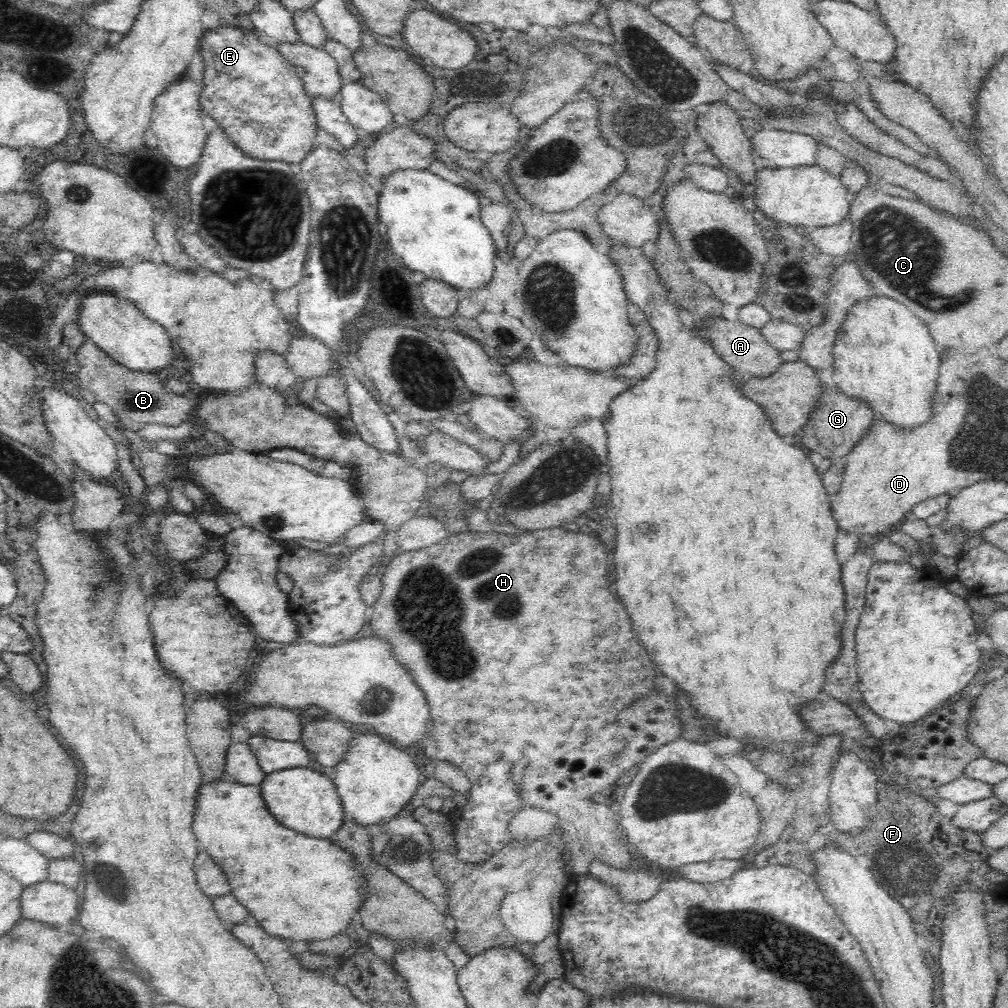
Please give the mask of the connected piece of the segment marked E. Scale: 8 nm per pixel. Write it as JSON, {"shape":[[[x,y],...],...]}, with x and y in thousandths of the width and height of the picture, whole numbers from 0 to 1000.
{"shape":[[[230,19],[208,24],[199,38],[198,54],[202,74],[197,102],[201,112],[215,119],[217,126],[245,155],[258,159],[281,159],[298,162],[310,149],[314,135],[311,97],[305,94],[300,78],[276,49],[260,43],[242,21]]]}

